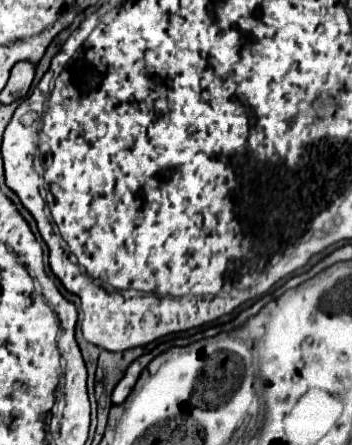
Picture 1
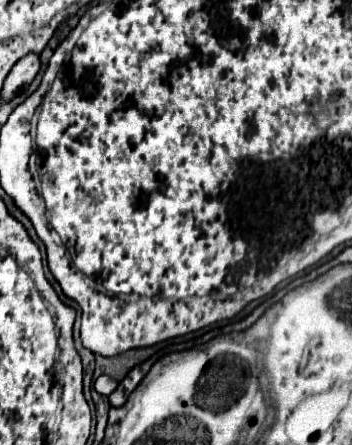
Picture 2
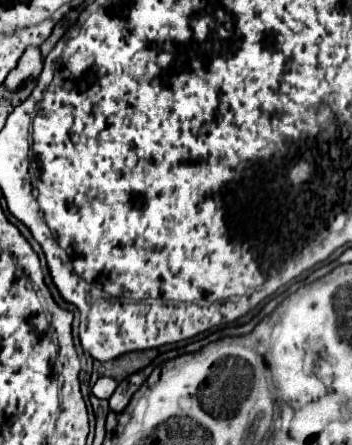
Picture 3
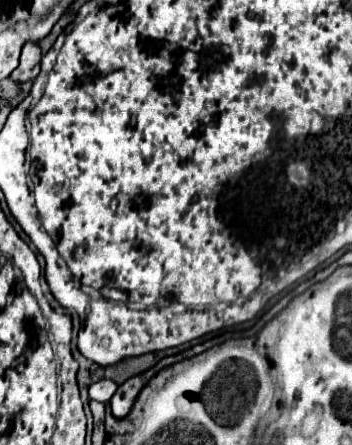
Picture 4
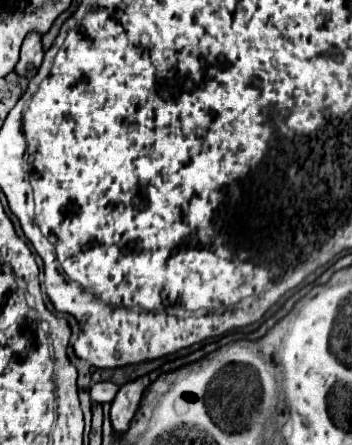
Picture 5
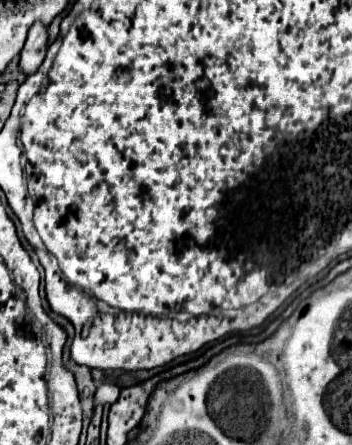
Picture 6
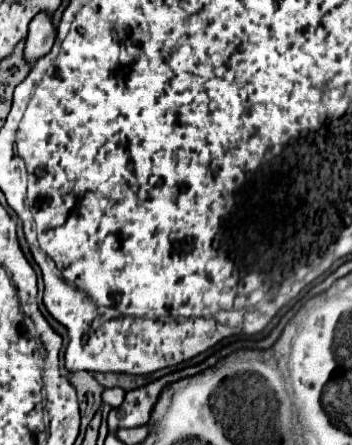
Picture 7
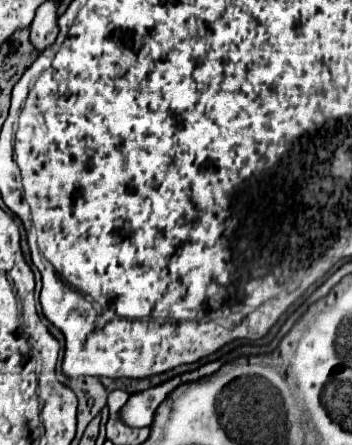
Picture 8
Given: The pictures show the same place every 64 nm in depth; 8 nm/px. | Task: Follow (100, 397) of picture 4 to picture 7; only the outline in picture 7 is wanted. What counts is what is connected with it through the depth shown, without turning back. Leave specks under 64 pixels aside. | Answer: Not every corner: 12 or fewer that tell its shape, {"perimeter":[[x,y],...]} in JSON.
{"perimeter":[[122,388],[104,390],[104,402],[118,408],[126,396]]}

